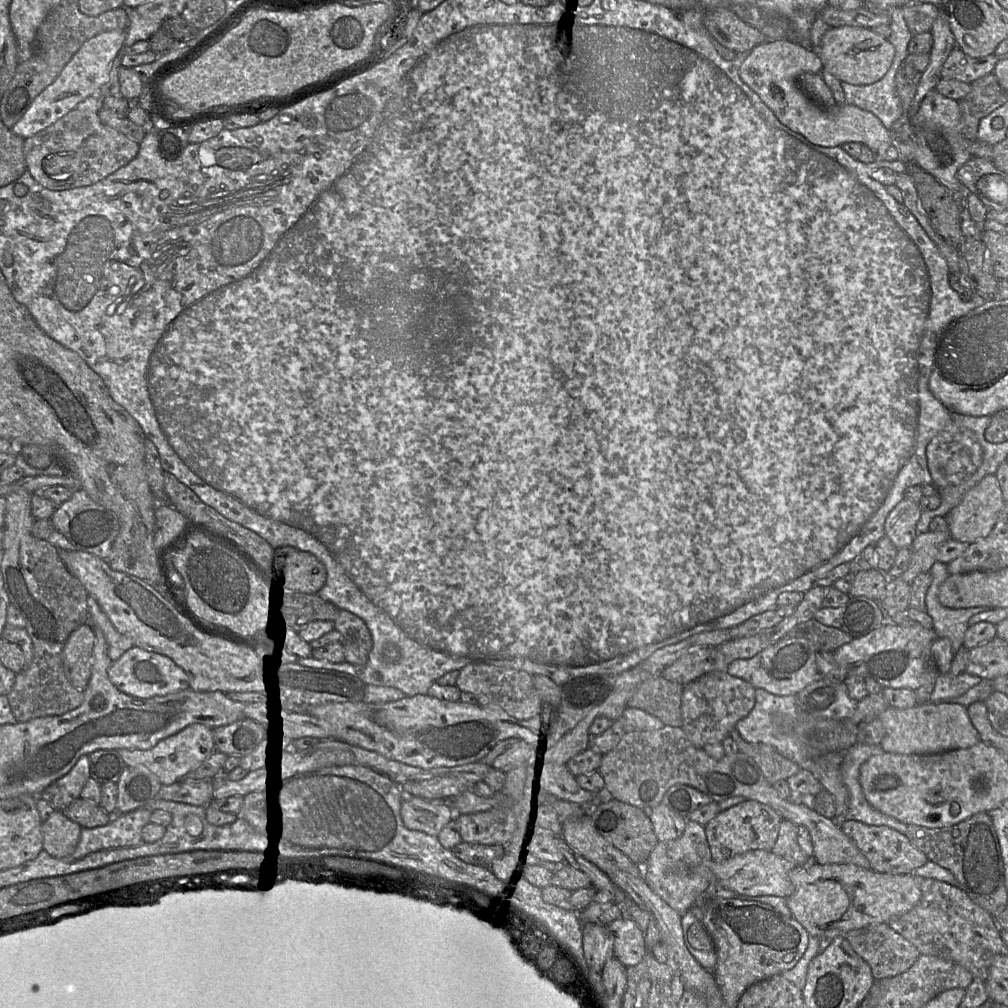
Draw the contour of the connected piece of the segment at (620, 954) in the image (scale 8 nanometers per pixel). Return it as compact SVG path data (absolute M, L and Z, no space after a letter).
M622 916L607 927L613 935L614 956L626 968L637 965L648 952L637 923L630 916Z

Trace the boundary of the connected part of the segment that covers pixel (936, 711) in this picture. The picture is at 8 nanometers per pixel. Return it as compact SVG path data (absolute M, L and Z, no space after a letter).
M928 702L905 709L889 706L878 718L885 728L880 745L887 753L936 754L970 748L981 741L969 718L967 708L956 703Z

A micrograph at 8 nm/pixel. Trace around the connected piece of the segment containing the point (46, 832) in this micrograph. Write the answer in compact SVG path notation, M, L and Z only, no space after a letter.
M54 811L42 823L43 849L52 857L62 858L76 848L82 827L67 818L61 811Z

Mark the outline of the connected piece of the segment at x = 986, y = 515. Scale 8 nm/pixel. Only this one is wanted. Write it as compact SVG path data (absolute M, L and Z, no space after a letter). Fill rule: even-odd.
M996 474L986 475L946 516L951 538L972 544L995 527L1005 505Z

